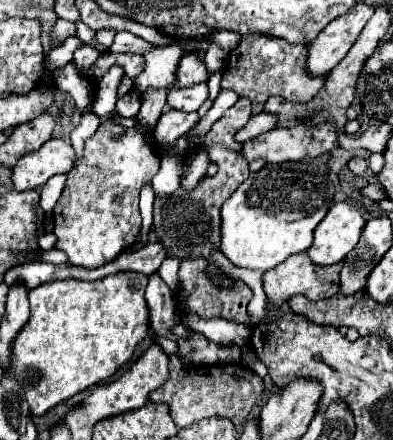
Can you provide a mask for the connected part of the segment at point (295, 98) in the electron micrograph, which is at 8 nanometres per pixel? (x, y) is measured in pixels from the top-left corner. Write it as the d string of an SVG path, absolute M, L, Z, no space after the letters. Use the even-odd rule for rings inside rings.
M243 35L241 43L229 53L221 87L235 91L239 97L249 97L253 101L253 115L257 115L263 109L265 101L273 95L279 95L293 103L307 103L325 85L325 75L321 75L321 79L305 75L307 51L307 43L289 43L271 35Z

